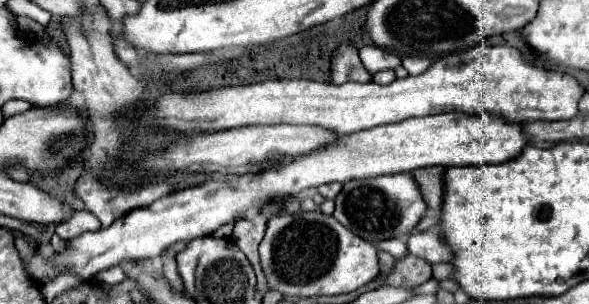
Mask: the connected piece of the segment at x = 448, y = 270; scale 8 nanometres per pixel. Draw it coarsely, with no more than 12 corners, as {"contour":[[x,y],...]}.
{"contour":[[450,263],[434,265],[434,277],[454,279],[454,267]]}

